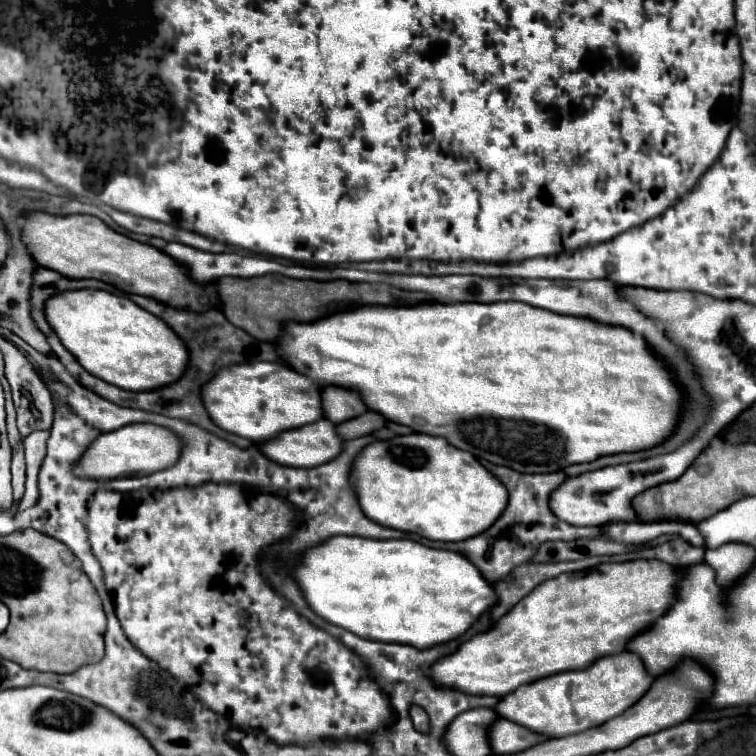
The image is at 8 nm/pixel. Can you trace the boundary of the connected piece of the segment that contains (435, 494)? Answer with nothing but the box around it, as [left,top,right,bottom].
[352,433,508,541]

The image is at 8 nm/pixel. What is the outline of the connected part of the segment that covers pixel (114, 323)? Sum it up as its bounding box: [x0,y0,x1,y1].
[46,291,190,391]

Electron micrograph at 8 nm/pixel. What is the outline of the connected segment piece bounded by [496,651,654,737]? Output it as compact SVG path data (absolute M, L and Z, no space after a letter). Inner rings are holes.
M624 651L618 655L602 657L588 669L572 673L556 673L546 679L522 685L508 693L496 705L496 711L536 733L550 737L566 737L582 733L588 727L598 727L608 719L622 715L632 707L654 683L654 677L646 671L642 659L636 653Z

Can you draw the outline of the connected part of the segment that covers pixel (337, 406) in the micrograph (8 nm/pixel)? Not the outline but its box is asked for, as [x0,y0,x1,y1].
[322,385,368,423]

